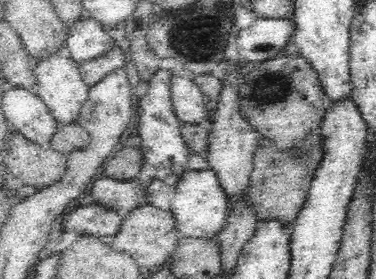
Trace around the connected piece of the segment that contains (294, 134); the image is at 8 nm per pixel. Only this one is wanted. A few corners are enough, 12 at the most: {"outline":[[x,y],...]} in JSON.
{"outline":[[300,54],[248,67],[241,111],[288,150],[331,104]]}

